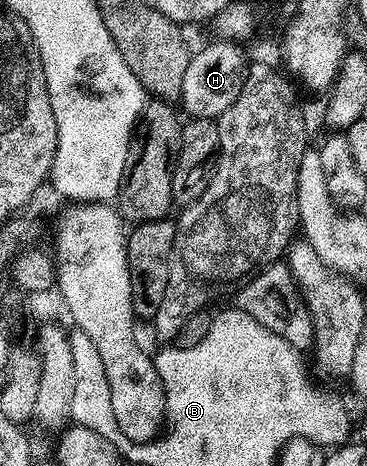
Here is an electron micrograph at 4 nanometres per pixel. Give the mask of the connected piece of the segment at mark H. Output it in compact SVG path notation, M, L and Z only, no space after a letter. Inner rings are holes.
M218 38L214 44L208 44L201 52L191 53L186 74L180 79L179 103L197 120L216 120L238 98L244 85L246 59L239 43L227 38Z

